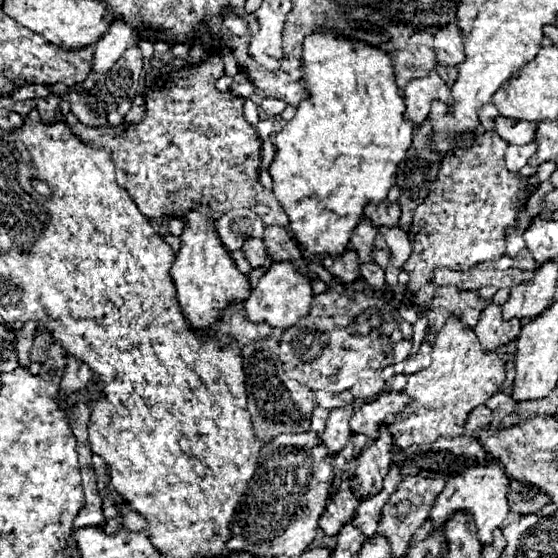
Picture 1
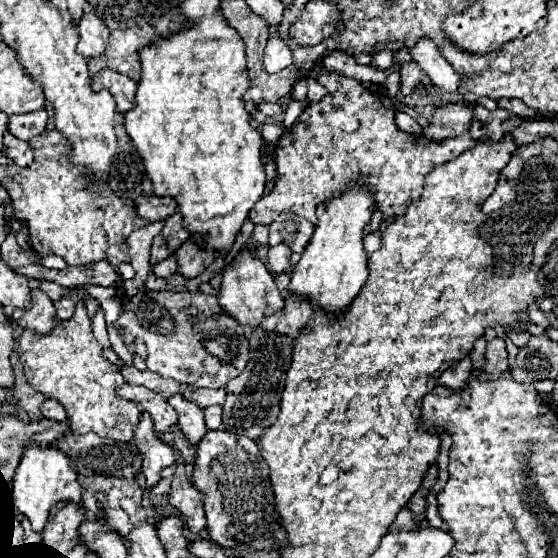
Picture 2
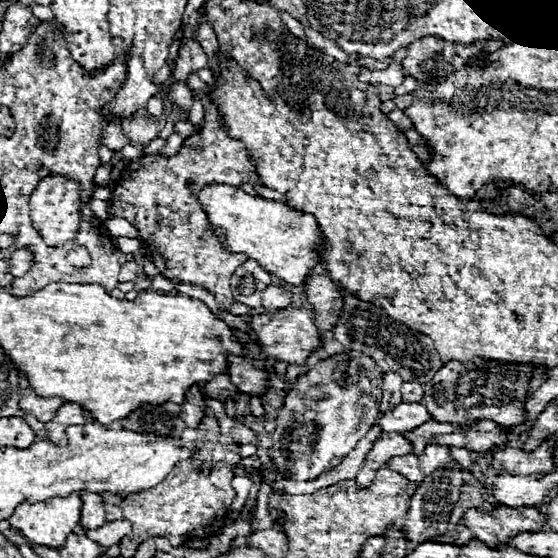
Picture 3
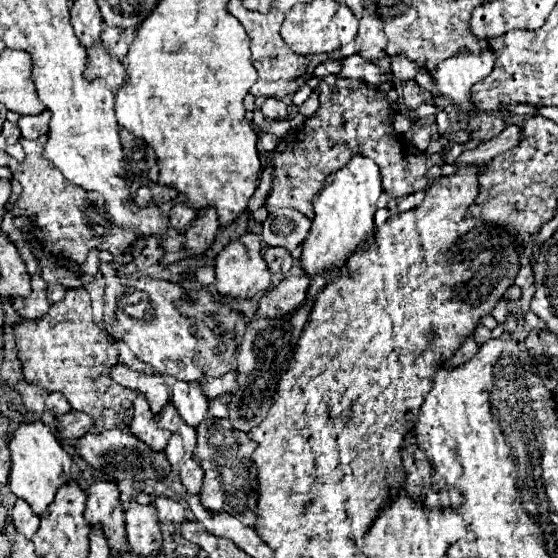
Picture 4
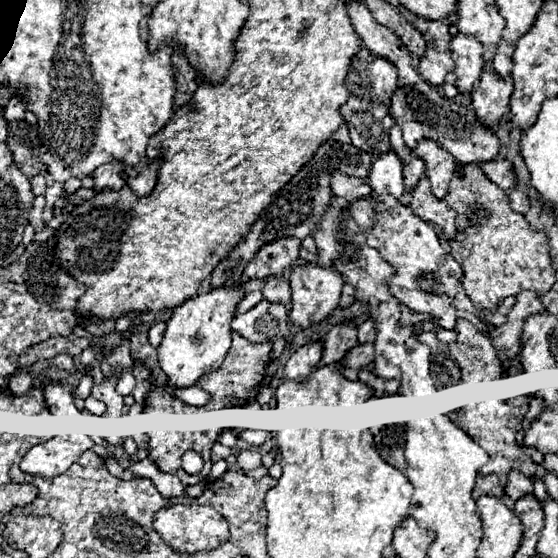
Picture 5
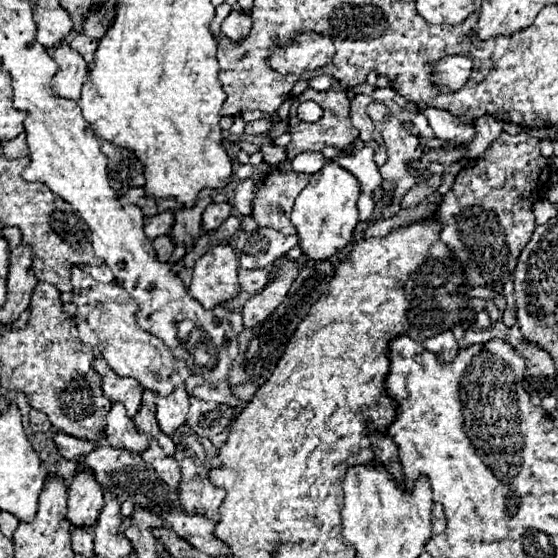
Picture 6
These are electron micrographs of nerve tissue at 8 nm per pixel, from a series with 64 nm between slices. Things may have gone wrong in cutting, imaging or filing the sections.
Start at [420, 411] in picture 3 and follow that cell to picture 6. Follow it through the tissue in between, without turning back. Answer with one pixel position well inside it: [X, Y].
[172, 412]

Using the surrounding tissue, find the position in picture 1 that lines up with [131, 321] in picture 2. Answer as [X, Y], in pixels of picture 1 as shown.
[401, 322]

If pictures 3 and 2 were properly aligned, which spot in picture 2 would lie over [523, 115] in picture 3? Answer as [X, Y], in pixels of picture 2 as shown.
[510, 461]

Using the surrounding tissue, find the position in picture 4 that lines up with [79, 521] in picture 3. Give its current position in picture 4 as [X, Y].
[18, 114]

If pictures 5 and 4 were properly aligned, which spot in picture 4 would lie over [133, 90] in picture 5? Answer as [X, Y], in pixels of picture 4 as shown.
[458, 432]

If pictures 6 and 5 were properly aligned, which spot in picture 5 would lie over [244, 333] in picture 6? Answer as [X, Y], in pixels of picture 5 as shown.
[298, 237]

